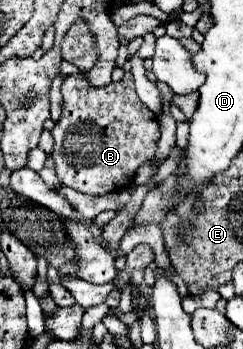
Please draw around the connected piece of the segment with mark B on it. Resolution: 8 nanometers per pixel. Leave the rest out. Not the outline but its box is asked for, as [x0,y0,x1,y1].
[51,20,161,196]

